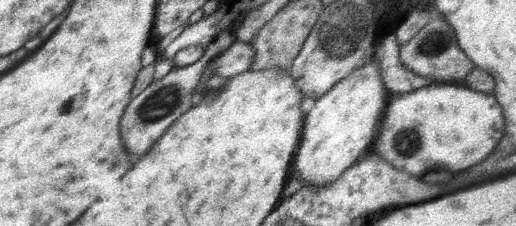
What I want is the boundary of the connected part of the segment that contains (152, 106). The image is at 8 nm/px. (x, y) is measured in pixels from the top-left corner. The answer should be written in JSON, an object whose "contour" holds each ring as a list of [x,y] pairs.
{"contour":[[[225,30],[219,34],[204,51],[203,56],[196,63],[187,66],[174,66],[172,70],[157,83],[147,87],[143,92],[138,93],[128,104],[121,120],[121,135],[125,146],[128,146],[129,153],[137,156],[137,160],[156,145],[157,140],[168,131],[168,128],[187,112],[193,104],[200,103],[204,93],[195,92],[195,87],[201,83],[203,74],[207,72],[210,60],[223,52],[235,42],[236,31]]]}

